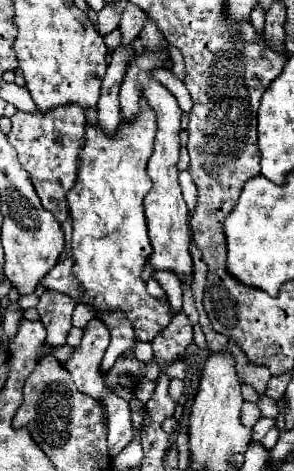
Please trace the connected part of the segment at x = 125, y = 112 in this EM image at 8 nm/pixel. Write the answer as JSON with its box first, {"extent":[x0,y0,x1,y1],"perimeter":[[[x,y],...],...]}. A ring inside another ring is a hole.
{"extent":[119,50,193,278],"perimeter":[[[145,50],[141,56],[133,56],[133,60],[127,66],[127,72],[123,76],[121,82],[121,90],[119,90],[119,100],[121,100],[121,116],[123,118],[135,118],[139,114],[139,98],[145,98],[149,108],[155,112],[157,116],[157,136],[155,136],[155,152],[147,164],[147,174],[153,180],[153,188],[149,190],[149,194],[145,196],[145,220],[147,220],[147,232],[149,232],[149,240],[153,246],[153,254],[149,256],[149,262],[155,268],[167,268],[171,272],[175,272],[179,278],[191,276],[193,274],[193,260],[189,254],[189,240],[191,240],[191,230],[187,224],[187,206],[181,194],[181,186],[179,186],[179,168],[177,168],[177,160],[179,160],[179,132],[181,132],[181,110],[179,104],[175,100],[175,96],[159,82],[151,76],[153,70],[157,68],[165,68],[169,60],[167,50]]]}

